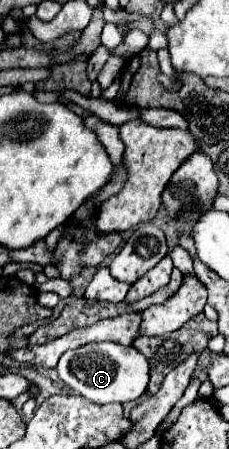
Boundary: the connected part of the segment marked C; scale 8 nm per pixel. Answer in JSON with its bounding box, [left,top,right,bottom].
[56,342,148,404]

